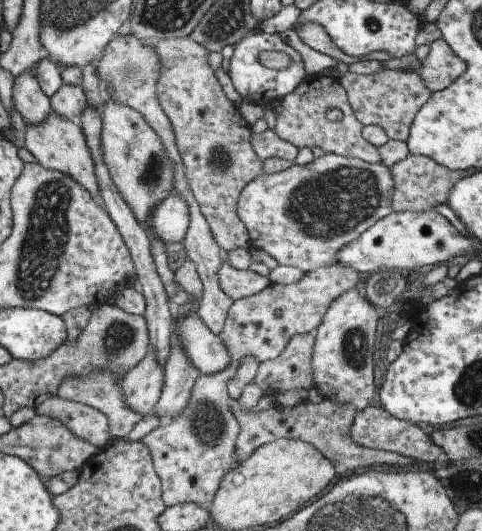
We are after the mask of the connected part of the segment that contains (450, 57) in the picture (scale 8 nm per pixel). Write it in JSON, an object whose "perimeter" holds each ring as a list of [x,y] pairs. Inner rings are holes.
{"perimeter":[[[443,38],[428,46],[428,54],[421,61],[420,78],[425,87],[437,92],[451,85],[466,70],[466,63],[453,53]]]}

